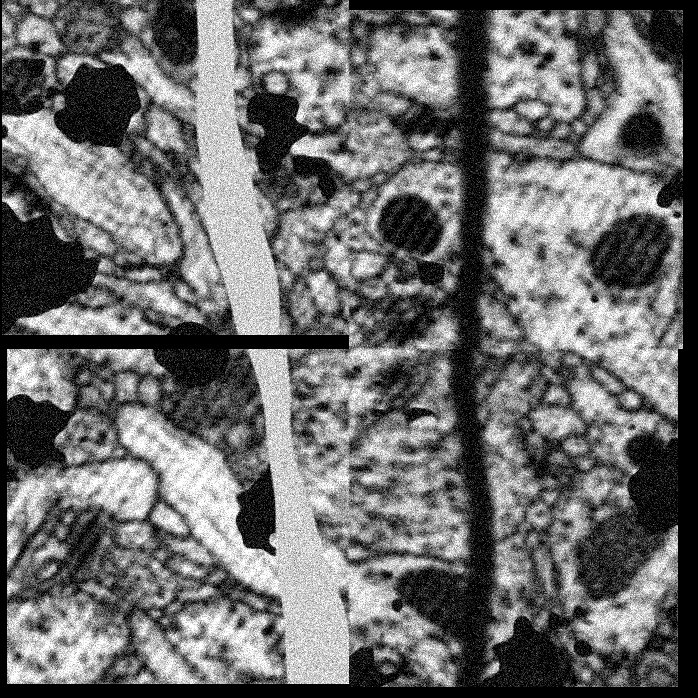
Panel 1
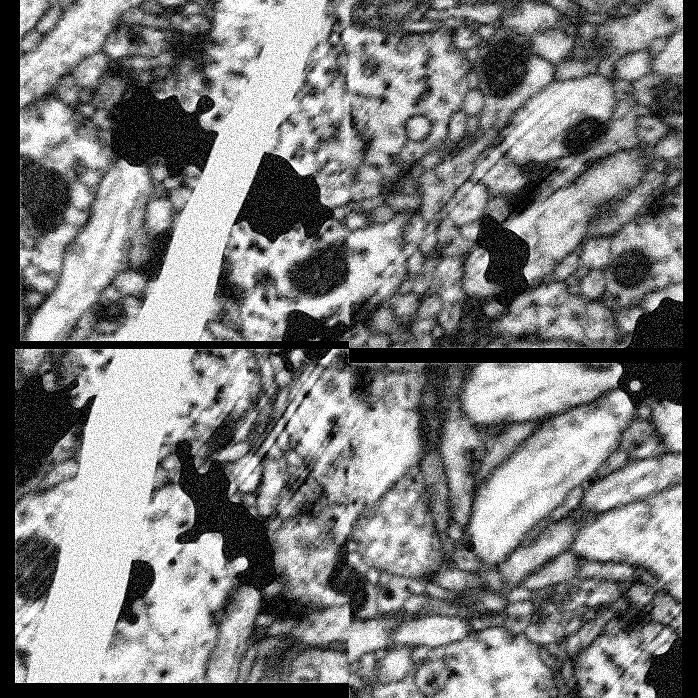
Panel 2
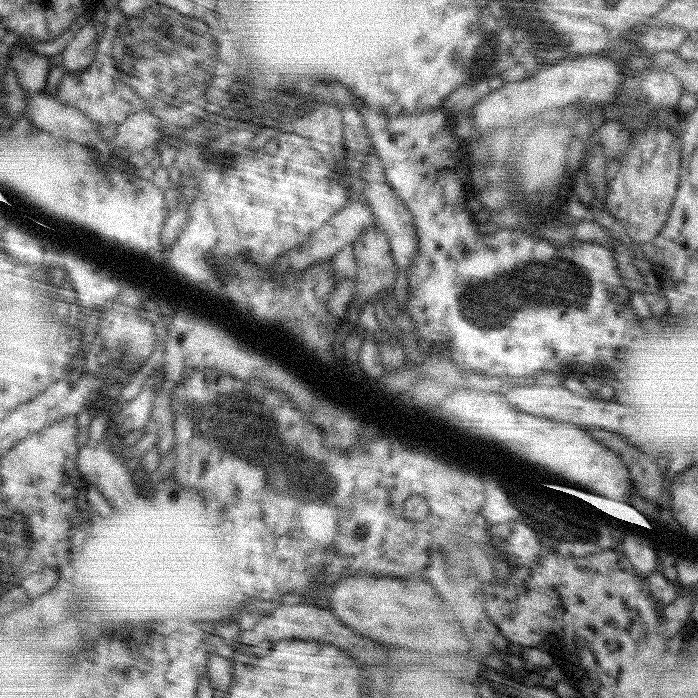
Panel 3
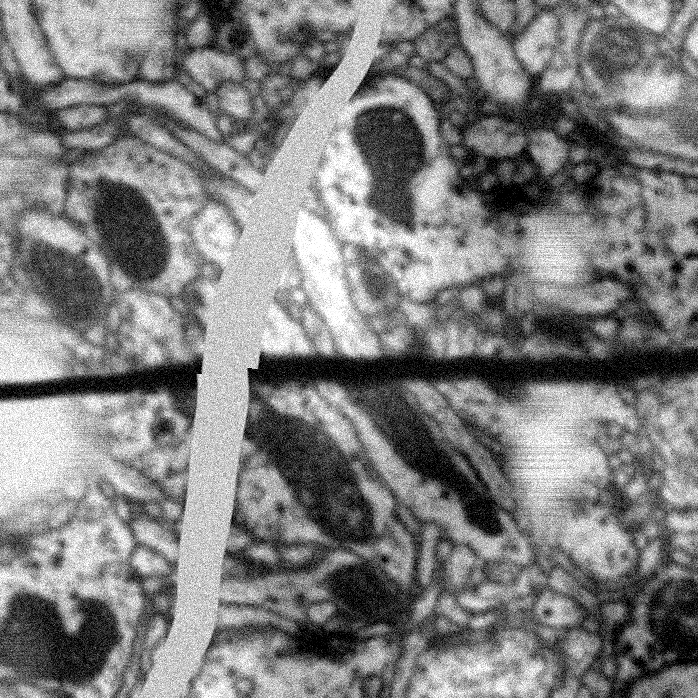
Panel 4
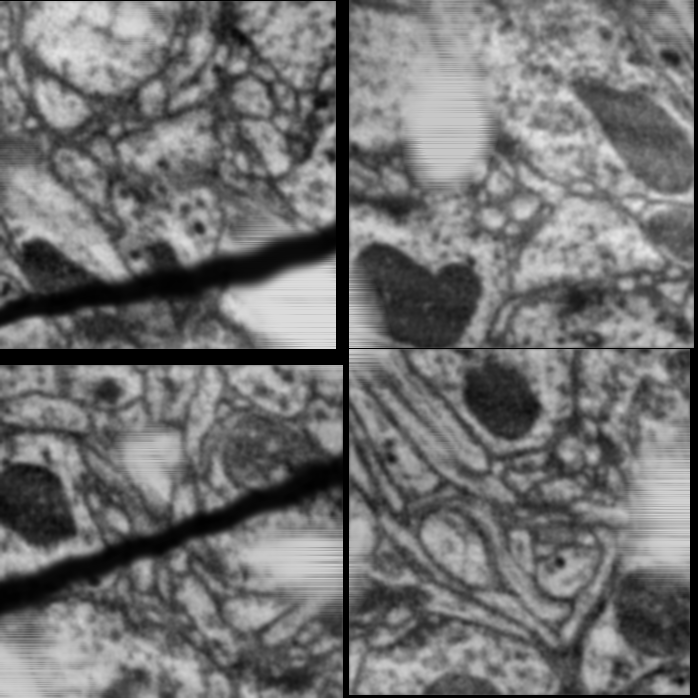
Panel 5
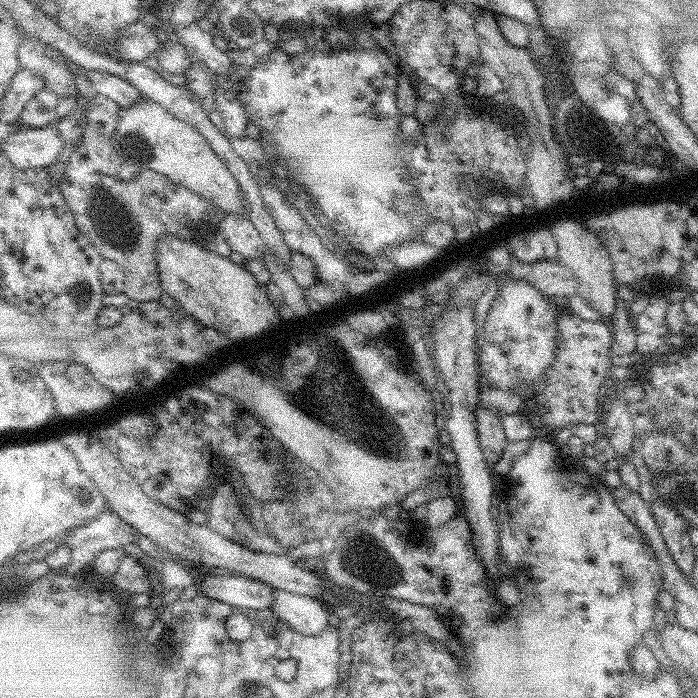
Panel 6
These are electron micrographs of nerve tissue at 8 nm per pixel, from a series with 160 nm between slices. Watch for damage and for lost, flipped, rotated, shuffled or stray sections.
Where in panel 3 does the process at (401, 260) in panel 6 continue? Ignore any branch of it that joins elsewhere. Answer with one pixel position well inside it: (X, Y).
(393, 220)

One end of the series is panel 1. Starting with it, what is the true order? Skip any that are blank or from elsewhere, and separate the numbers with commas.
1, 2, 6, 3, 4, 5

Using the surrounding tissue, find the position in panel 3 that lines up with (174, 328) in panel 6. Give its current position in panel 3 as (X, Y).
(458, 482)

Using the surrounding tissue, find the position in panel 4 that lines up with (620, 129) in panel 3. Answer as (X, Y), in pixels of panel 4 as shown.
(486, 63)

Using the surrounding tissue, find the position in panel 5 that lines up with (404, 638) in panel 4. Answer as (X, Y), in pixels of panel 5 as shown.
(362, 632)

